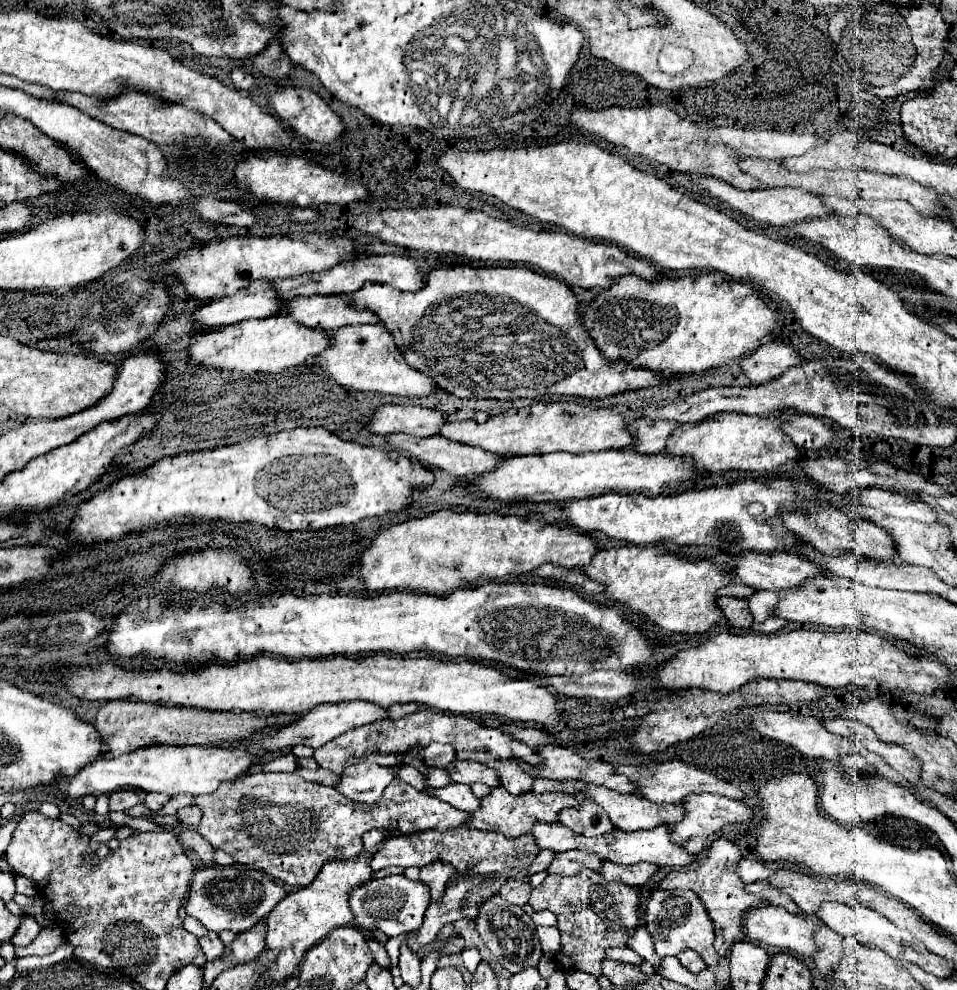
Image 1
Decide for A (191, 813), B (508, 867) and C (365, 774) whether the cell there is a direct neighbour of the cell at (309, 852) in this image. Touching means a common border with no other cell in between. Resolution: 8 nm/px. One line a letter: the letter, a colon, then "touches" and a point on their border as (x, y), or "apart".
A: touches (202, 814)
B: touches (442, 831)
C: touches (364, 802)

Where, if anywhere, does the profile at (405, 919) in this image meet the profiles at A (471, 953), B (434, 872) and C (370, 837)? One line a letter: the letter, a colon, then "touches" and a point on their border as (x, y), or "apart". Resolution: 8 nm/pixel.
A: apart
B: touches (428, 886)
C: apart

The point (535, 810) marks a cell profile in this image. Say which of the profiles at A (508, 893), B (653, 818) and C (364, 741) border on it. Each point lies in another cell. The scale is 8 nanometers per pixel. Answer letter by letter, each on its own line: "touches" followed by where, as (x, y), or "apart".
A: apart
B: touches (576, 797)
C: touches (513, 794)

